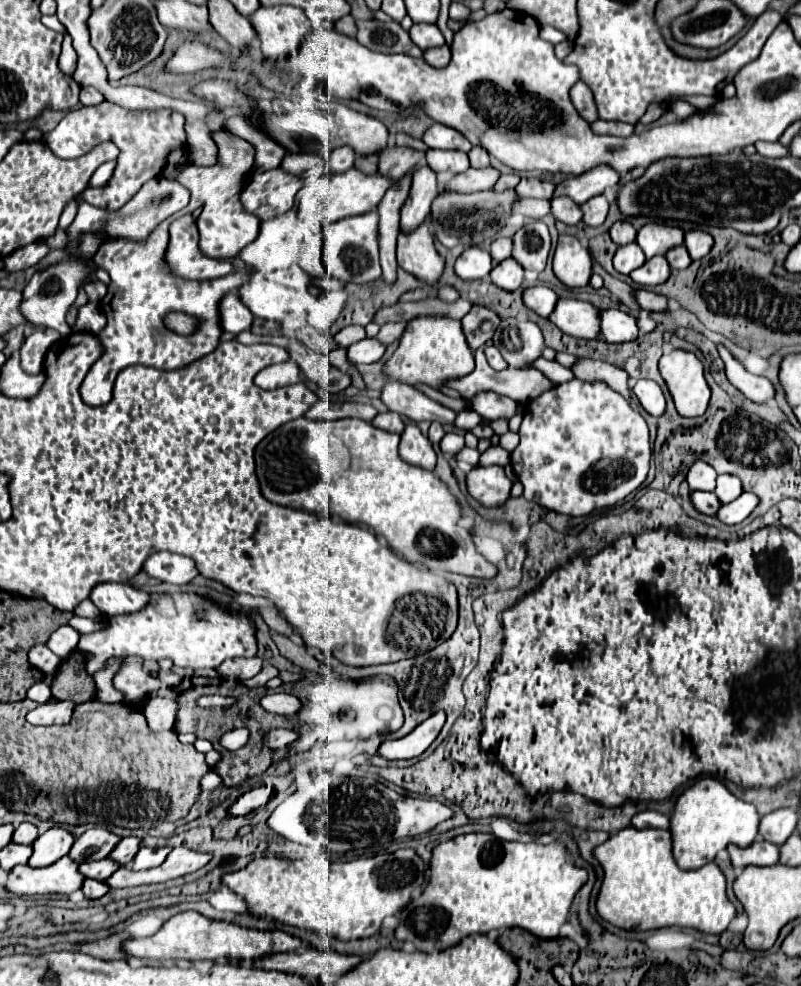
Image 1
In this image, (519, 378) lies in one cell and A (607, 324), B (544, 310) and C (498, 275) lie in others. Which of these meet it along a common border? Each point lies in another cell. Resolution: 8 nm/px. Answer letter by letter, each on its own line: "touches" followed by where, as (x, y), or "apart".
A: apart
B: apart
C: apart

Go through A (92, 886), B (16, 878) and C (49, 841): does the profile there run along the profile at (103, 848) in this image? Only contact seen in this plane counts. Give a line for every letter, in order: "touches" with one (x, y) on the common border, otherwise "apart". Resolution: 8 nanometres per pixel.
A: apart
B: touches (72, 858)
C: touches (71, 847)

